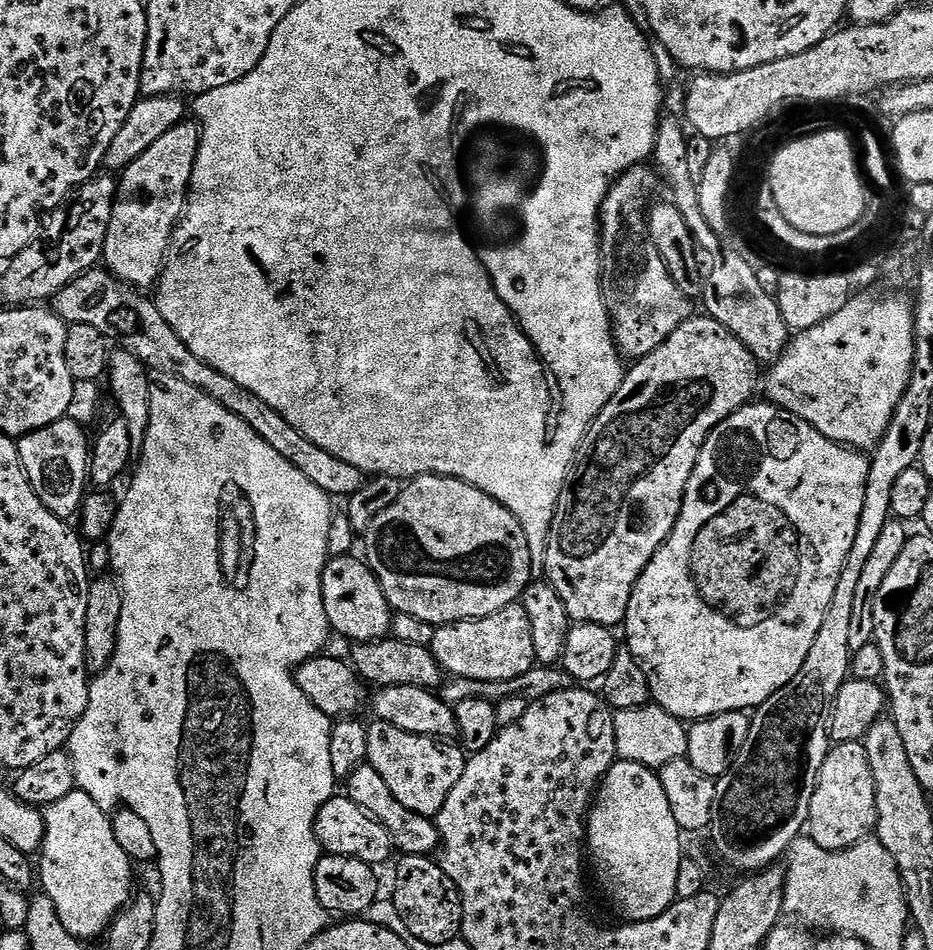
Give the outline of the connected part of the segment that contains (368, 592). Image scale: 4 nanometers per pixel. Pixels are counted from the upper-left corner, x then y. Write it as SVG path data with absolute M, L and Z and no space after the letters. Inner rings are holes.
M352 554L333 556L325 563L322 574L322 602L326 606L328 627L335 635L337 632L338 635L345 636L348 642L369 644L371 640L385 639L391 633L394 610L388 605L386 594L378 582L378 578L372 573L372 569L363 559L355 560L354 557L355 555Z

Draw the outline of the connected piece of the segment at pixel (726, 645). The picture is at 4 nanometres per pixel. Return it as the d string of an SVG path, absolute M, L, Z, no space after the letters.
M753 402L745 406L745 408L739 408L734 414L730 414L730 418L718 422L718 426L714 426L714 430L706 438L706 442L700 451L698 462L690 474L690 482L684 491L684 505L680 511L678 522L674 526L670 538L658 549L652 561L646 566L644 573L638 578L638 582L632 591L628 613L624 616L622 631L624 631L625 638L628 639L628 644L626 644L627 651L632 652L638 662L638 666L642 666L642 674L646 674L648 685L652 691L652 700L659 704L661 708L666 709L671 716L676 716L679 720L685 722L705 720L707 716L717 716L727 712L755 710L760 705L765 704L775 692L782 690L782 686L789 684L798 674L798 670L802 670L802 666L806 662L806 654L810 654L810 646L814 646L814 638L822 627L822 618L826 618L826 610L830 610L830 598L834 598L834 586L838 586L838 574L842 574L842 566L846 562L846 554L850 554L850 546L854 546L854 534L858 534L858 518L862 518L862 502L866 498L869 457L863 451L849 448L843 444L836 444L833 440L826 439L818 429L810 426L805 420L798 418L792 412L786 411L785 408L778 408L771 402L763 403Z

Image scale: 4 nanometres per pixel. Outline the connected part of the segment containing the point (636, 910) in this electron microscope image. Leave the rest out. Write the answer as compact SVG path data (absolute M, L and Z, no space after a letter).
M617 759L616 763L612 765L612 769L602 777L599 789L593 799L592 807L588 814L586 821L586 848L590 853L590 864L596 867L596 876L600 879L600 884L604 887L604 892L625 912L629 921L635 922L637 920L653 920L658 918L670 905L675 904L676 887L678 886L678 866L682 859L680 853L680 839L682 833L678 822L674 822L674 813L670 811L670 802L666 798L666 790L662 790L662 782L659 775L653 769L642 766L638 762L630 762L629 760Z

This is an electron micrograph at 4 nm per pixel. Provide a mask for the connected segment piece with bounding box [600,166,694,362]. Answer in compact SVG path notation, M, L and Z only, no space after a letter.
M637 166L616 179L604 205L600 207L600 263L602 287L612 336L621 357L635 362L658 350L678 326L694 315L693 301L670 278L658 246L650 238L648 229L647 196L656 188L658 176L651 167Z

